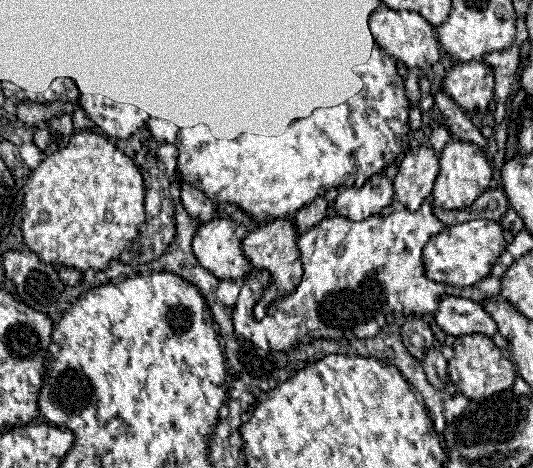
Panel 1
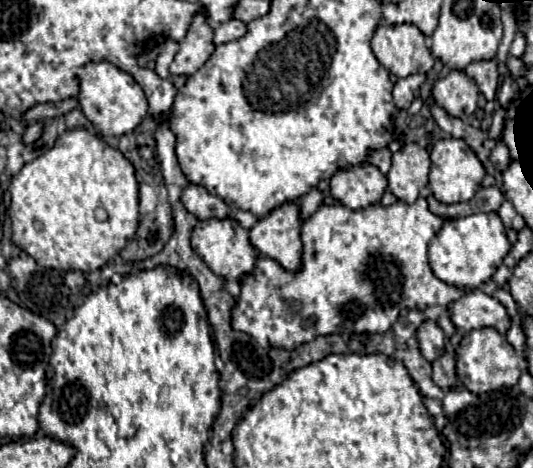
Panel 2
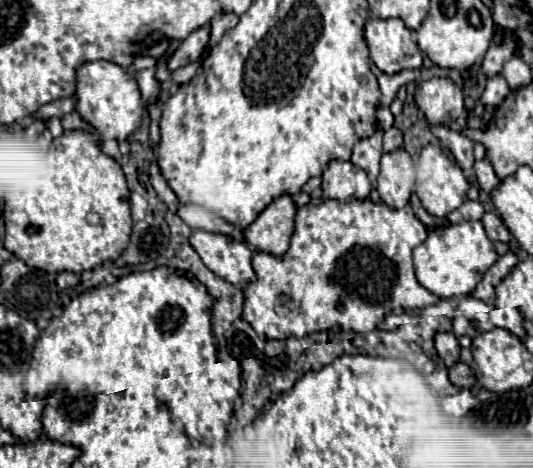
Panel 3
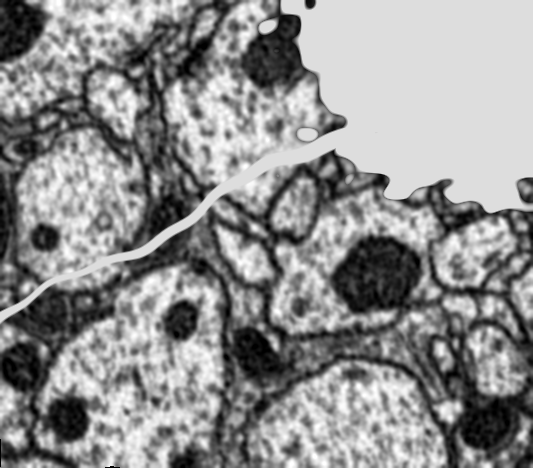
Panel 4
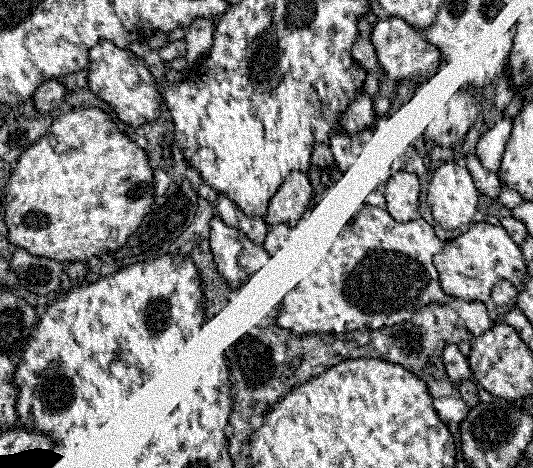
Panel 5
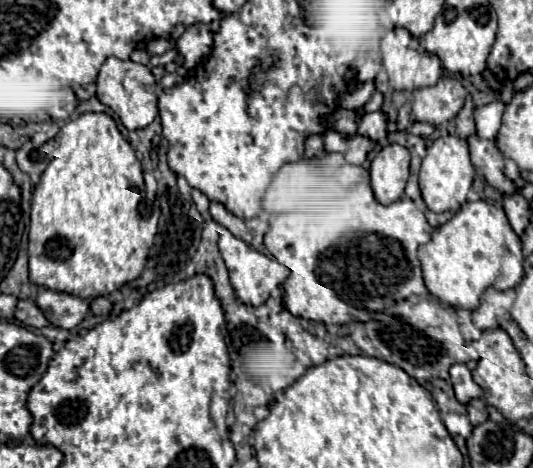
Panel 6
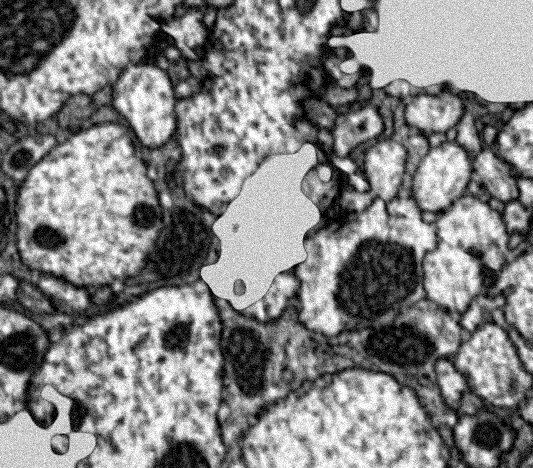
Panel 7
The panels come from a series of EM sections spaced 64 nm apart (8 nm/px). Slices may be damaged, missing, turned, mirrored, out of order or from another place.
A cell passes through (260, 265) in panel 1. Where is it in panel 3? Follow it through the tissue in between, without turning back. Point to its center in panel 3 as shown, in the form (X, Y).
(271, 233)

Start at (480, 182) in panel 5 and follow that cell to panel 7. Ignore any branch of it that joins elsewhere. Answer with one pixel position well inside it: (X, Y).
(494, 171)

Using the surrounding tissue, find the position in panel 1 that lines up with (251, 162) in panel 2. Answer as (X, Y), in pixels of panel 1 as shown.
(253, 169)

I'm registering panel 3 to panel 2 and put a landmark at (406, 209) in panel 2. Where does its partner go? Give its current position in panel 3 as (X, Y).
(394, 215)

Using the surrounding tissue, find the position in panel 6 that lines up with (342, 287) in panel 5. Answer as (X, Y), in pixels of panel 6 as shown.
(314, 269)

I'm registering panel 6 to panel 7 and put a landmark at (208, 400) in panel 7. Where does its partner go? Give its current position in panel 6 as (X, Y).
(215, 401)

